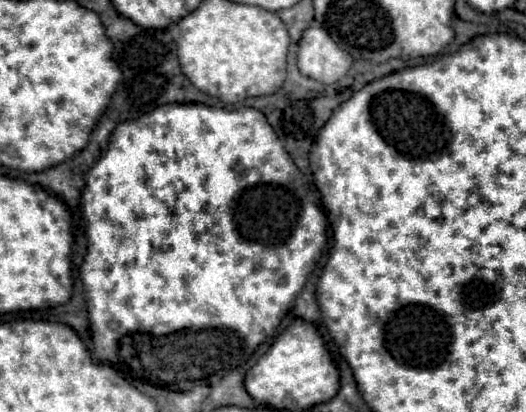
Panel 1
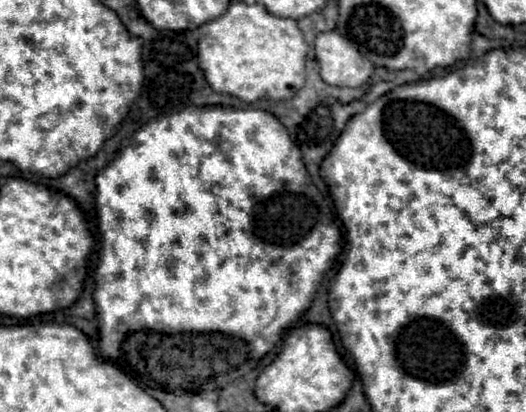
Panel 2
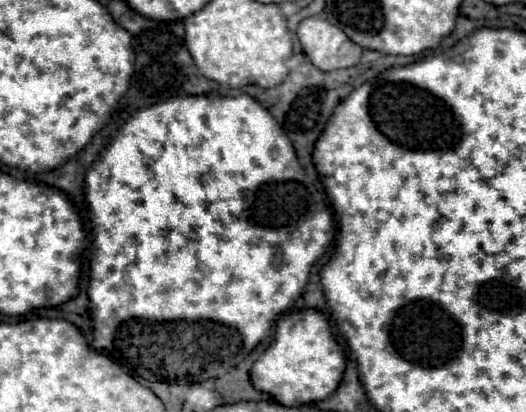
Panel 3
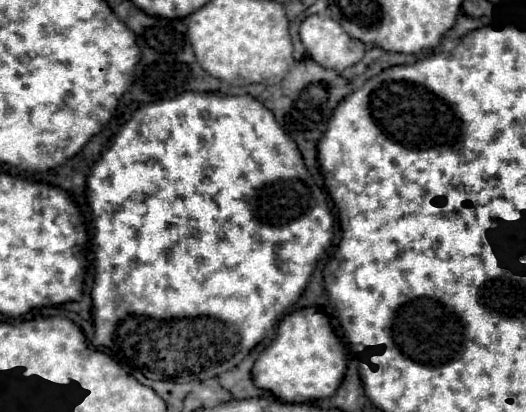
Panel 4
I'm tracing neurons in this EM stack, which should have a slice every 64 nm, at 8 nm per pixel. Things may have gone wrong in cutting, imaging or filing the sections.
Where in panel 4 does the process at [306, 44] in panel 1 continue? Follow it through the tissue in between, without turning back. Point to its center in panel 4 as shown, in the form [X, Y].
[325, 39]

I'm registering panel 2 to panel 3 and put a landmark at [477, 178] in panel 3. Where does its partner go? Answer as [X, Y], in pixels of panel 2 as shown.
[488, 195]

